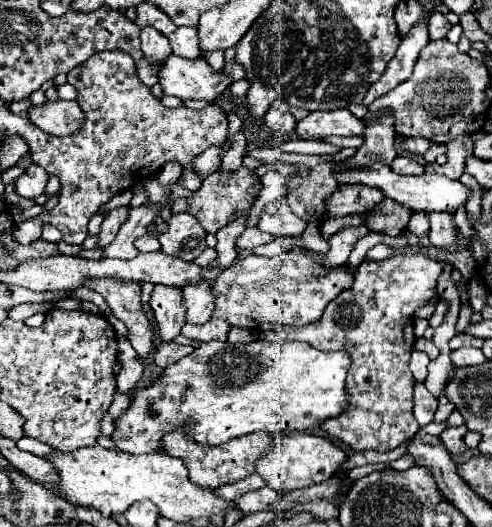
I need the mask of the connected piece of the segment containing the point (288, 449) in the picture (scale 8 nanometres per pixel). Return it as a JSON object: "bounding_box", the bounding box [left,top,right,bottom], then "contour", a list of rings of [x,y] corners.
{"bounding_box":[256,432,346,490],"contour":[[[296,432],[296,434],[276,434],[272,436],[272,448],[264,458],[258,458],[256,462],[256,472],[264,478],[264,482],[278,490],[298,490],[298,488],[308,488],[312,484],[320,484],[334,476],[338,468],[346,462],[346,452],[326,438],[306,434],[306,432]]]}

